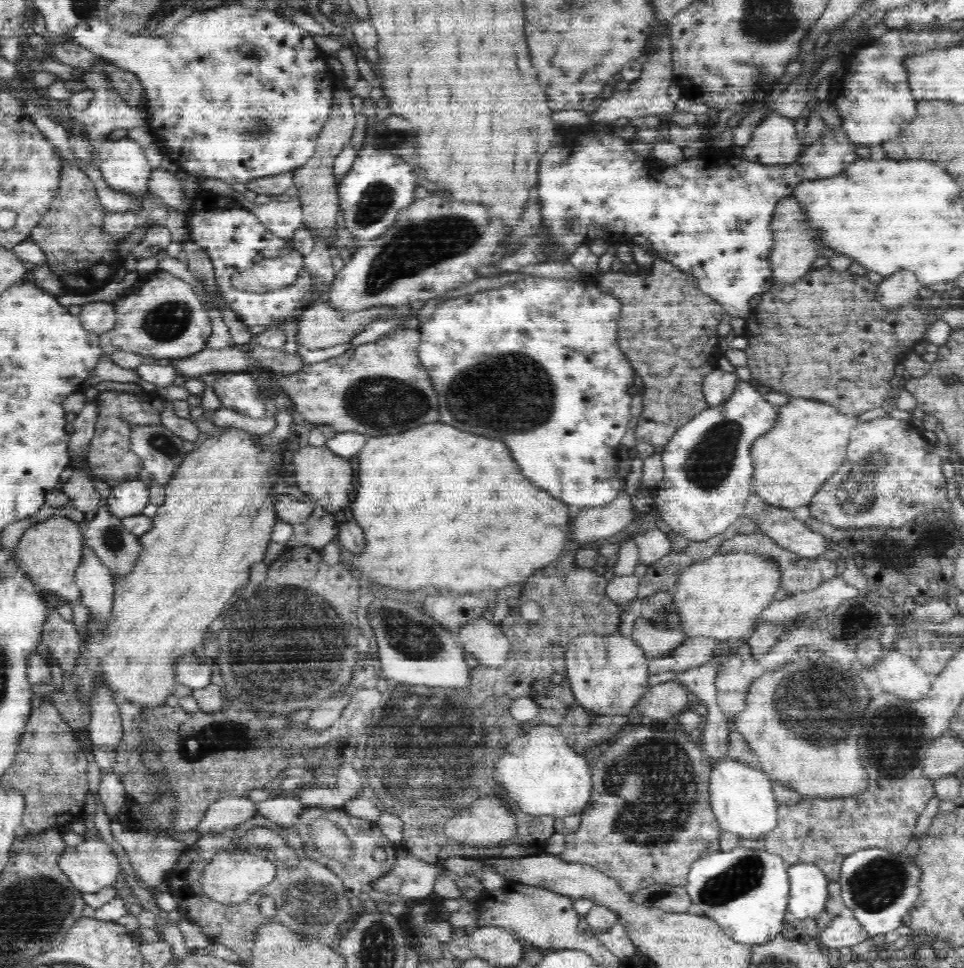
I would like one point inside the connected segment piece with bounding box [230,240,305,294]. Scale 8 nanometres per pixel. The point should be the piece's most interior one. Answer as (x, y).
(274, 273)

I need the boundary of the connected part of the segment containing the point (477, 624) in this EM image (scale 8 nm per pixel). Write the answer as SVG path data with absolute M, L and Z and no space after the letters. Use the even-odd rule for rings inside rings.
M478 618L468 624L464 624L458 630L461 642L467 653L480 656L484 665L494 669L502 667L509 656L507 635L500 625L494 625L485 618Z

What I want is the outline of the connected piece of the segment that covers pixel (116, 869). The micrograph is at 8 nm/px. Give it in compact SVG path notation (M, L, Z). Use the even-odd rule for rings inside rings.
M100 838L67 847L59 860L60 870L70 879L73 887L82 893L98 892L114 884L122 872L118 857Z

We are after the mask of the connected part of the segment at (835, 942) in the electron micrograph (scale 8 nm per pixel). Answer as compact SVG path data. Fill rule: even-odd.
M843 913L834 917L828 927L818 936L823 948L842 948L842 946L854 946L863 940L870 938L862 929L862 925L851 913Z

